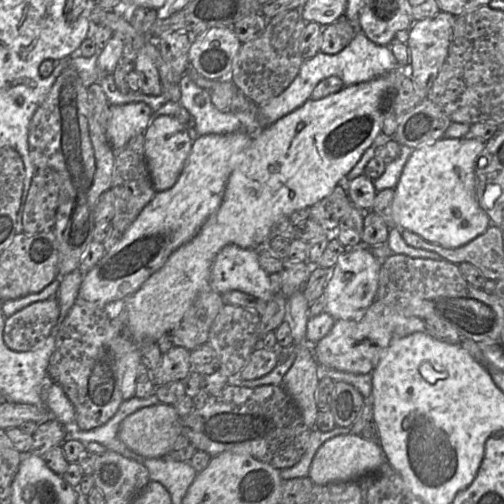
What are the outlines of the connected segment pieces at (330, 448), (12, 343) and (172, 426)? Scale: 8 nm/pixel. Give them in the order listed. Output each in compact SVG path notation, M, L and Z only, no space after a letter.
M339 435L329 439L318 449L308 477L315 485L351 481L374 474L385 461L379 443L366 440L361 435Z
M55 297L28 305L5 319L3 339L13 351L25 352L36 348L46 339L59 318Z
M159 403L127 416L120 424L119 439L146 458L168 455L182 433L181 418L174 406Z

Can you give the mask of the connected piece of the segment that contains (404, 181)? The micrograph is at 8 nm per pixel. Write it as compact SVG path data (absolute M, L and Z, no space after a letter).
M440 138L413 149L394 188L396 227L445 248L458 248L484 233L491 221L476 197L474 161L485 143L476 138Z

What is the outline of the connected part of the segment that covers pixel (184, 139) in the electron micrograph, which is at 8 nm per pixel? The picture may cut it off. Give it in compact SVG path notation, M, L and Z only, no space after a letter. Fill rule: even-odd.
M154 116L144 134L144 156L156 192L166 191L177 182L189 156L193 141L185 125L173 116Z

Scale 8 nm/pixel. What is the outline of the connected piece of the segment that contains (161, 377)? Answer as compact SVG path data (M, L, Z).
M173 346L167 353L162 354L160 366L151 372L151 381L155 386L182 381L190 372L190 351Z

